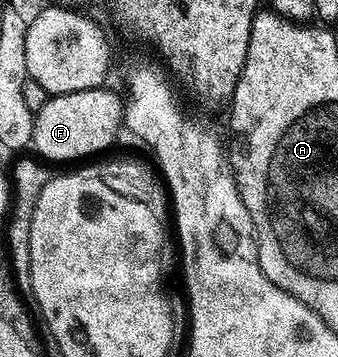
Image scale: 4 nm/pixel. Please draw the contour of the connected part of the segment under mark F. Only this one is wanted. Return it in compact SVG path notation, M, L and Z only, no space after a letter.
M105 86L90 90L78 90L61 96L49 96L46 106L42 106L42 110L34 113L32 118L31 147L36 148L35 155L48 162L51 162L50 160L76 160L72 162L80 162L85 158L96 158L107 153L104 151L115 142L116 135L122 132L124 123L124 100L121 93L119 96L118 93L111 92L110 88Z

